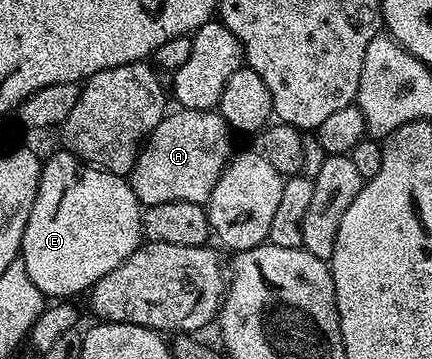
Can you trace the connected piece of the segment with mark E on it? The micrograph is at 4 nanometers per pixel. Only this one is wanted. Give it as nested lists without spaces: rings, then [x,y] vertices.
[[[60,152],[44,158],[35,203],[23,231],[19,255],[23,263],[27,263],[31,283],[35,283],[46,298],[73,299],[76,293],[84,294],[96,281],[103,279],[107,271],[115,271],[123,259],[130,257],[141,246],[143,206],[122,174],[108,173],[96,165],[85,164],[71,152]]]

